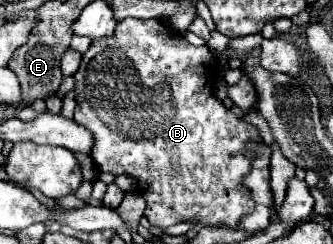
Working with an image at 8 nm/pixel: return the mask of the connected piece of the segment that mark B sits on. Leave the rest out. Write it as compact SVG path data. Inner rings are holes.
M125 18L121 22L117 22L115 34L109 38L101 38L97 42L91 42L89 50L83 54L81 66L75 74L75 118L77 124L85 126L91 134L93 134L93 150L91 150L91 158L95 160L95 164L99 166L101 172L111 172L113 176L117 174L129 174L137 178L137 192L147 200L147 210L145 216L147 220L157 226L157 228L169 228L181 222L189 222L195 228L201 226L225 226L225 228L237 228L241 222L241 216L249 214L255 210L255 202L251 198L251 192L243 186L243 178L249 174L251 170L251 158L245 154L247 152L247 144L251 142L261 142L259 140L259 128L245 122L243 118L239 118L237 114L233 114L229 108L225 108L225 104L215 98L213 94L213 84L217 80L217 56L207 48L207 46L193 46L187 40L183 40L183 36L165 20L139 20L139 18Z

